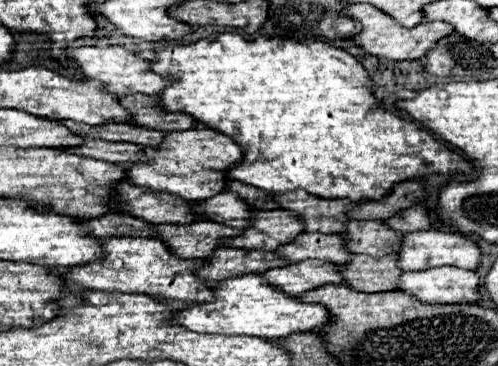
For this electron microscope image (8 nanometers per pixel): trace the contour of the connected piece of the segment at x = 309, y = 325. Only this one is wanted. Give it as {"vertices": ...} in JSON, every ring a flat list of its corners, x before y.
{"vertices":[[246,274,230,280,222,280,212,288,216,300,200,306,192,306,174,316,176,324,182,324,194,332,210,332,210,334,244,334,258,336,264,340,280,340,296,332,318,332,326,324,330,324,330,312,322,304,306,304,296,300,262,276]]}

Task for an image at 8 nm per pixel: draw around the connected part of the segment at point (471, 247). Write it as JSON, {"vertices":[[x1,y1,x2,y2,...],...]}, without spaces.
{"vertices":[[422,230,422,232,412,232,404,236,398,256,400,256,400,268,404,270,426,270,426,268,436,268,436,266,456,266,456,268,476,270,480,266,482,252,474,240,470,240,468,236,460,232]]}

